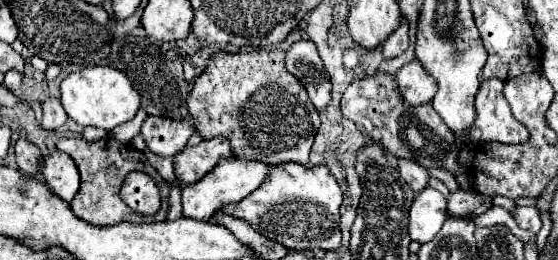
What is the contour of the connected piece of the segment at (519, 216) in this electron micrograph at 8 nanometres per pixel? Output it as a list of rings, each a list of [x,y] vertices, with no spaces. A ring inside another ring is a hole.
[[[517,207],[513,213],[513,219],[521,229],[527,229],[531,233],[539,233],[541,229],[541,217],[537,207]]]

